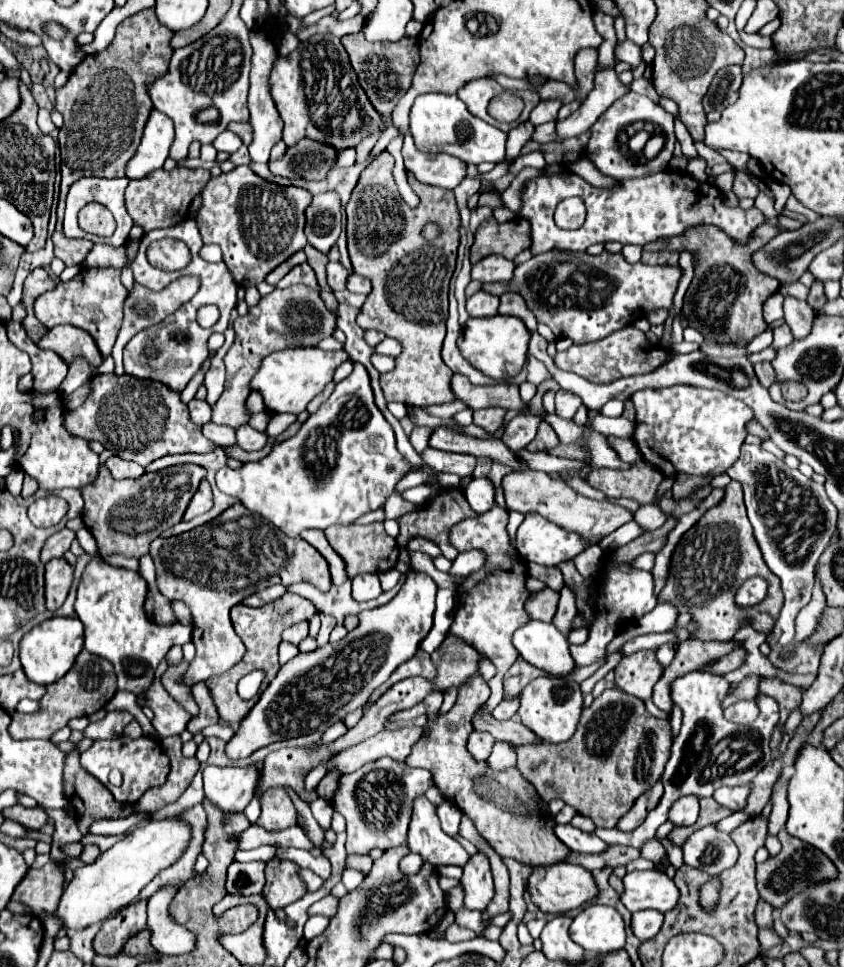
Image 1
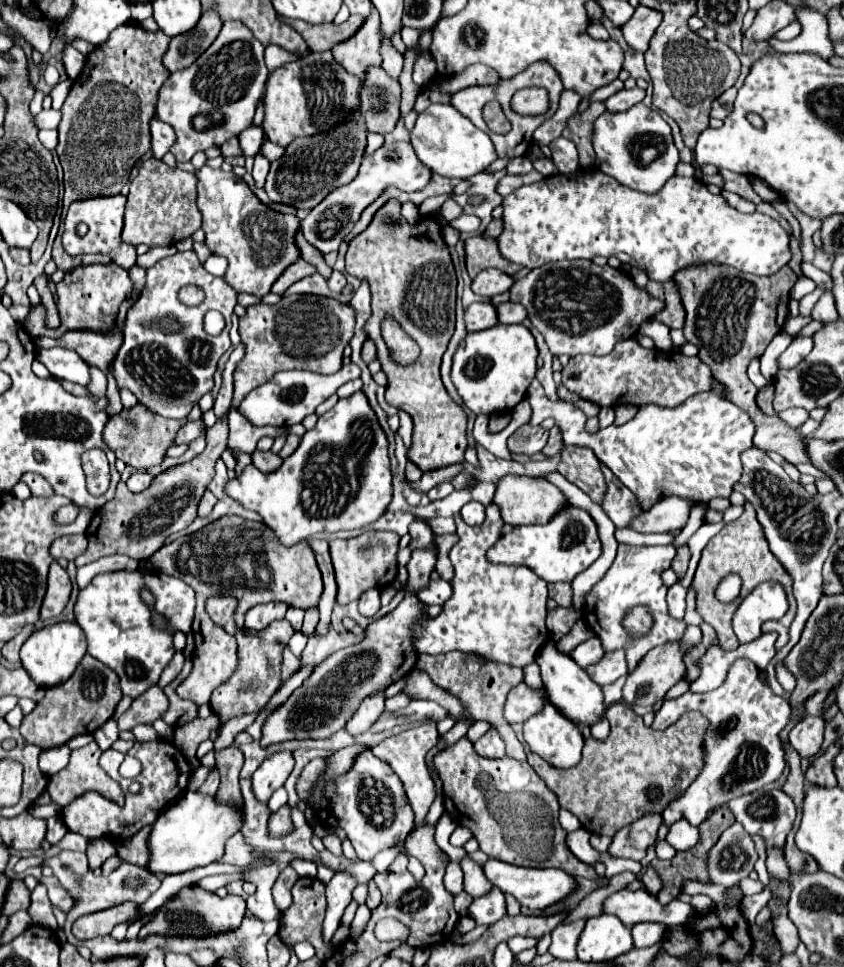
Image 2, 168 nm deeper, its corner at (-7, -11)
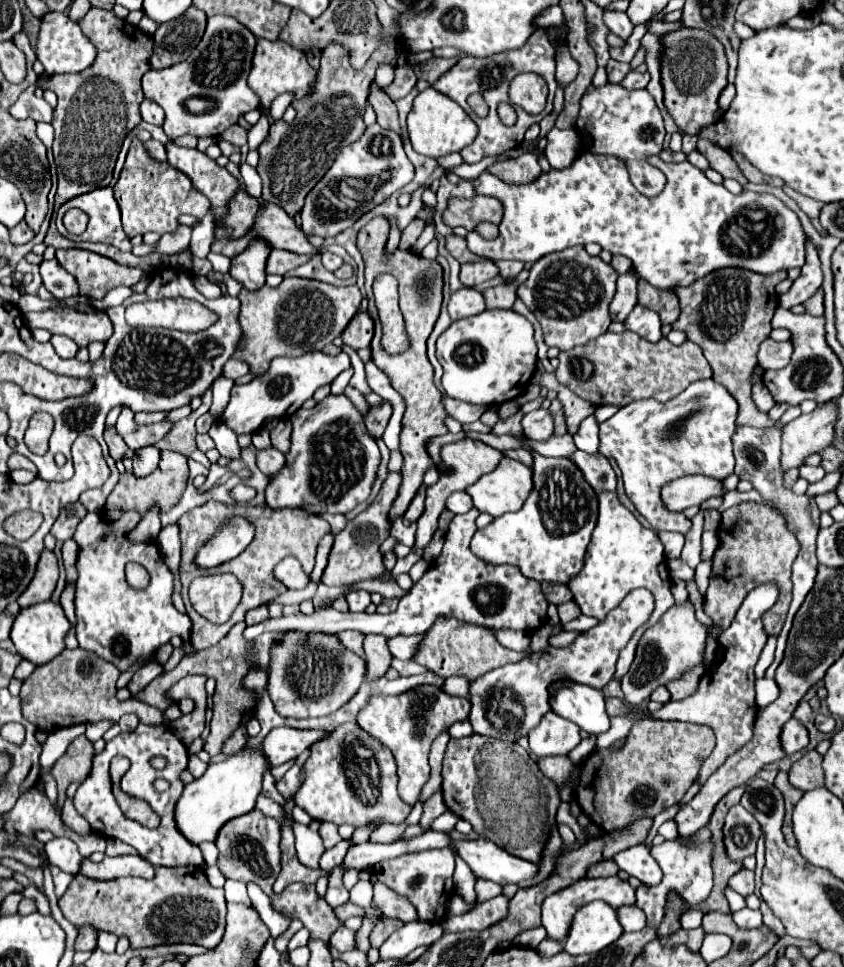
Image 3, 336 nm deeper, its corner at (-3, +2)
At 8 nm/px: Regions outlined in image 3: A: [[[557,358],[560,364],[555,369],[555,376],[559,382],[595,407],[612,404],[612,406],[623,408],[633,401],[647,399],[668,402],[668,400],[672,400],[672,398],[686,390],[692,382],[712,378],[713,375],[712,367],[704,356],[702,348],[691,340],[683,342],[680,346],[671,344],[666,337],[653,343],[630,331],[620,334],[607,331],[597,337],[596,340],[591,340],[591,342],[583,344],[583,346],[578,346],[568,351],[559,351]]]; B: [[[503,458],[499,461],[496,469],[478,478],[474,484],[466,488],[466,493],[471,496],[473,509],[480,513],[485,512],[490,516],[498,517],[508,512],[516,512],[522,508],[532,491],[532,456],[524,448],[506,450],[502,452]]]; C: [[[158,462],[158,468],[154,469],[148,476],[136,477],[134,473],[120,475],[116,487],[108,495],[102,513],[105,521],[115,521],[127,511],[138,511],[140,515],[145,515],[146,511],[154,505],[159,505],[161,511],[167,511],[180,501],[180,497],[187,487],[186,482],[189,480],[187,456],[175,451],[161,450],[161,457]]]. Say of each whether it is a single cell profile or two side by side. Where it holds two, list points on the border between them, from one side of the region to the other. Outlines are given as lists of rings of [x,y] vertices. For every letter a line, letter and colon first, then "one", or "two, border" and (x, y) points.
A: one
B: two, border (503, 457), (517, 459), (530, 467)
C: one

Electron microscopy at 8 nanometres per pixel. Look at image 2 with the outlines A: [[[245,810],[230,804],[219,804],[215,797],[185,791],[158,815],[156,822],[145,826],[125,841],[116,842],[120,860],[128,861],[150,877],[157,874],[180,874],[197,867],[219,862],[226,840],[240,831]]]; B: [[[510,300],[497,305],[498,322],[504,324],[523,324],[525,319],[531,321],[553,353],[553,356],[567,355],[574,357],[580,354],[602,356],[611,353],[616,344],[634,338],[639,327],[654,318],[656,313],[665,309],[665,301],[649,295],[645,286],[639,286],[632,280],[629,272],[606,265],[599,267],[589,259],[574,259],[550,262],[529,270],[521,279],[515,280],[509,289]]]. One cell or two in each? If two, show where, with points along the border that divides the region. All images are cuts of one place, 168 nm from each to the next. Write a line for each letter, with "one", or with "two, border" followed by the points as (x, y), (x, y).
A: two, border (151, 826), (146, 840), (147, 862), (143, 869)
B: two, border (510, 300), (519, 302), (524, 307), (527, 318)

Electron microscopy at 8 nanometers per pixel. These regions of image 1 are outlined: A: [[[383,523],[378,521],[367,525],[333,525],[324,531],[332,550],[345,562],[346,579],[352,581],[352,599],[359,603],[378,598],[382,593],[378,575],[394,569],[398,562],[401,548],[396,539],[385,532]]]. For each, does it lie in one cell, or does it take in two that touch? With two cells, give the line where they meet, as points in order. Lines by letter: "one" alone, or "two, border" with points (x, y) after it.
A: two, border (378, 574), (371, 572), (359, 573), (352, 581)

